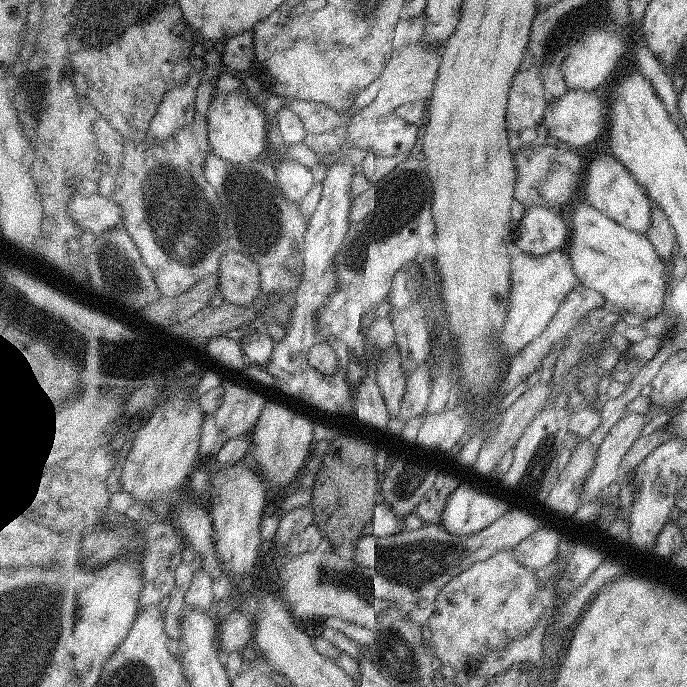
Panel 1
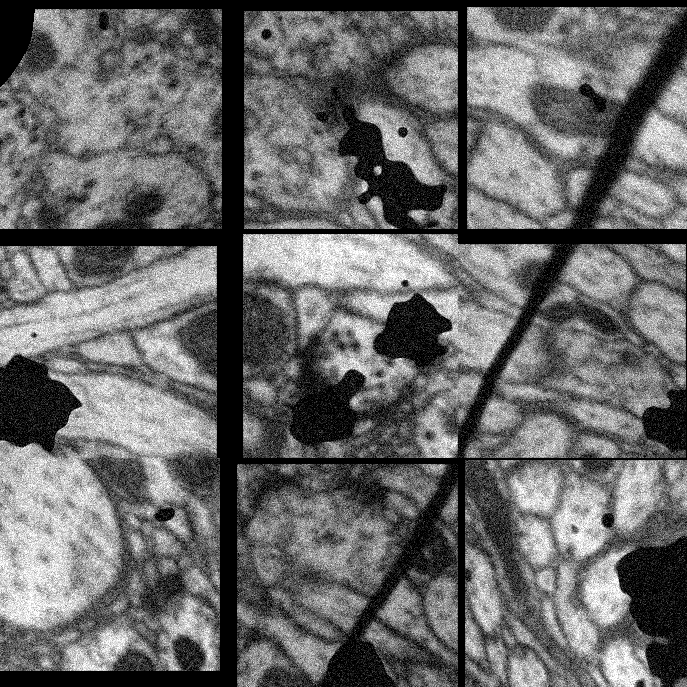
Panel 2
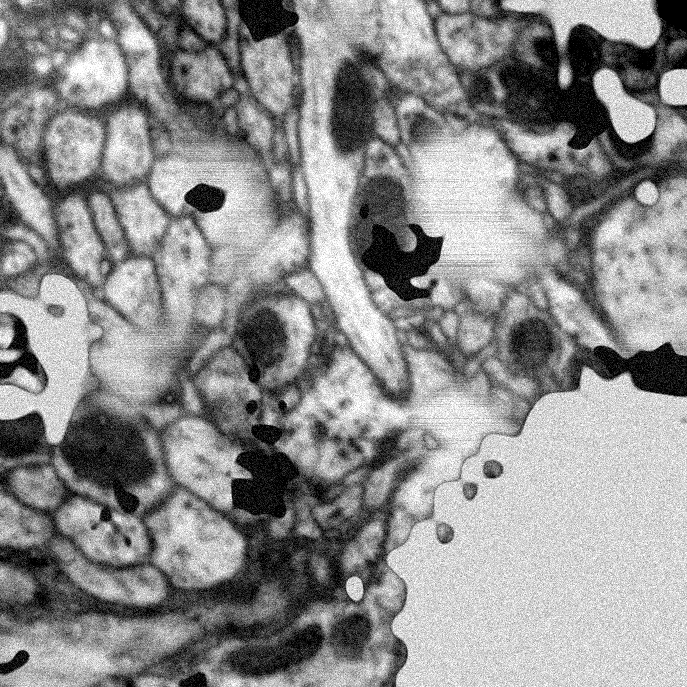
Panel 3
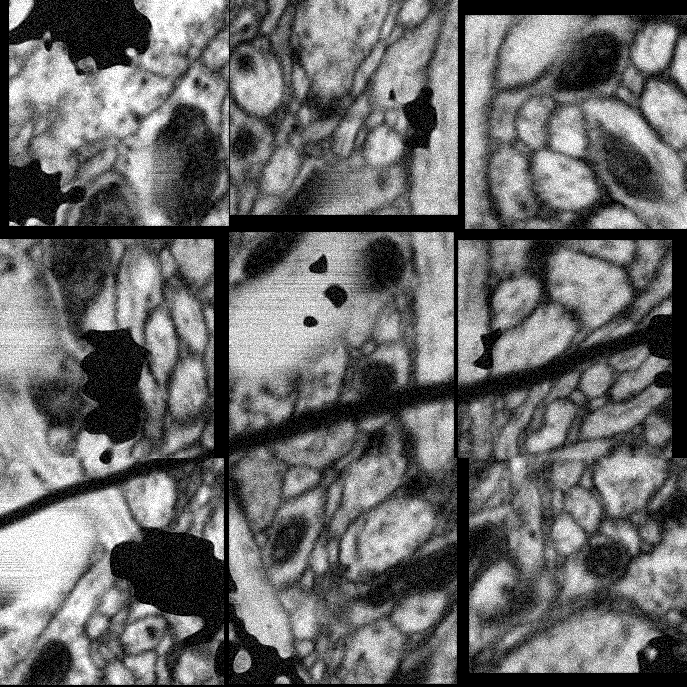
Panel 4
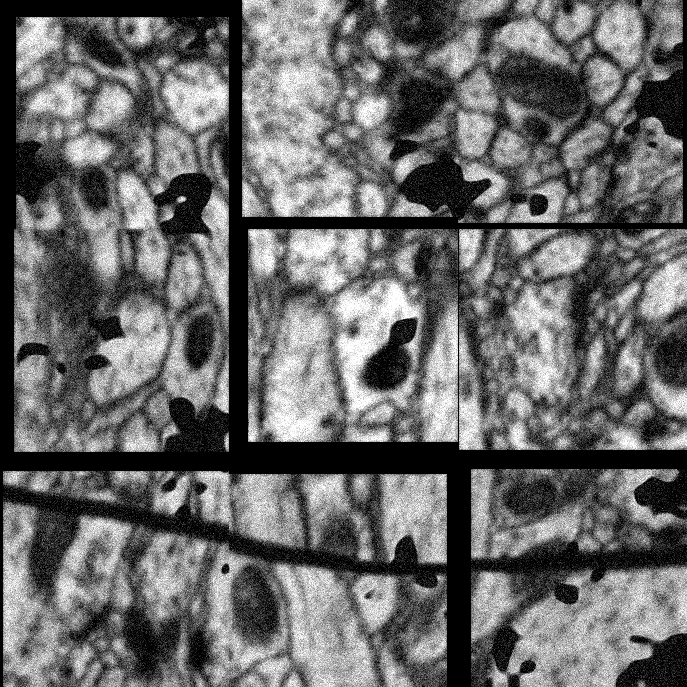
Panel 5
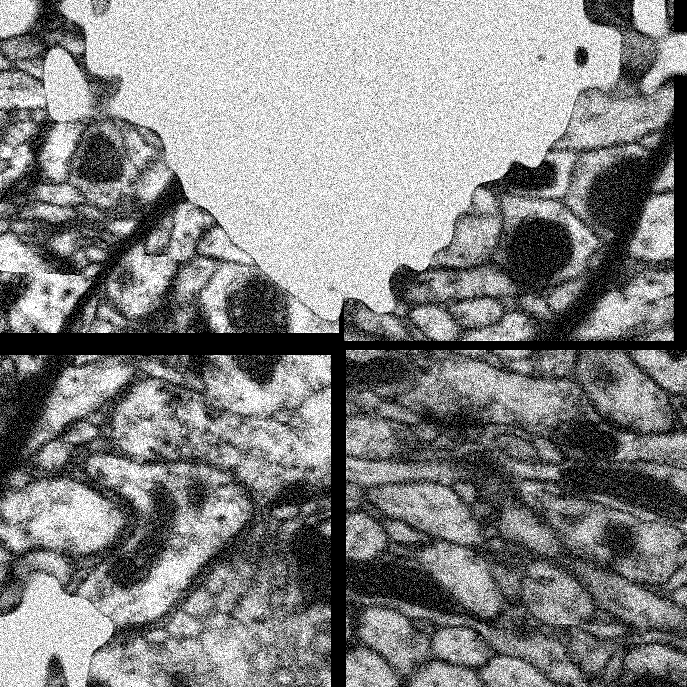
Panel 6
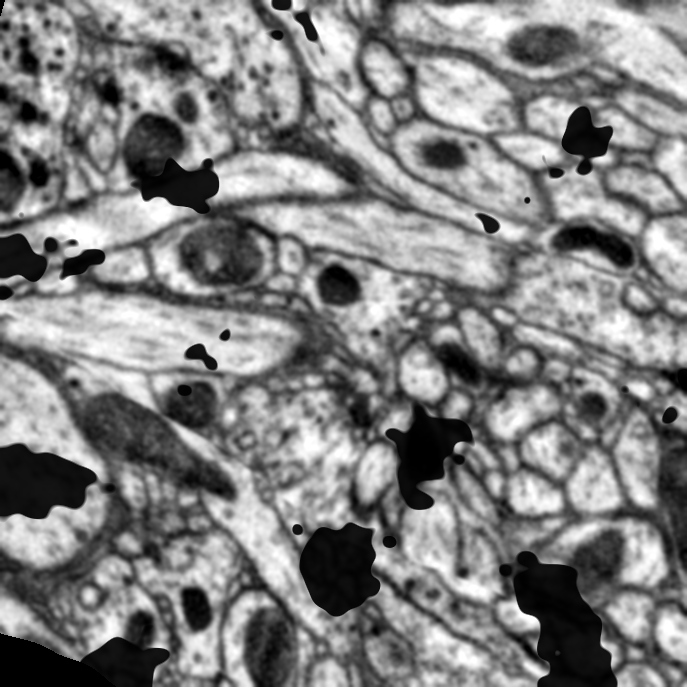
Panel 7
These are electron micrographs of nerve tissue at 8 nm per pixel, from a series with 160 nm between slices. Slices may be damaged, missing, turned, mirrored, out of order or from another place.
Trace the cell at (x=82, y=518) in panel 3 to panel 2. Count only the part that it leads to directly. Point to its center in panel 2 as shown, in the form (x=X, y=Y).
(x=505, y=166)

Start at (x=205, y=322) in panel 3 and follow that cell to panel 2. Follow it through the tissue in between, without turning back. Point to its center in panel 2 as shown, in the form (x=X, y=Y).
(x=496, y=414)

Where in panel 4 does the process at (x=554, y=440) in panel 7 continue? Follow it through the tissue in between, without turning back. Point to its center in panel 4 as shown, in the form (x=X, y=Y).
(x=563, y=181)

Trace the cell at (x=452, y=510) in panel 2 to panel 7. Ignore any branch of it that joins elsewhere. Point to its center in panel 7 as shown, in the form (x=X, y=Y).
(x=454, y=408)

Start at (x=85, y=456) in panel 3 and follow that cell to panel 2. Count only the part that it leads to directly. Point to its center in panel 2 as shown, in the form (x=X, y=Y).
(x=517, y=269)

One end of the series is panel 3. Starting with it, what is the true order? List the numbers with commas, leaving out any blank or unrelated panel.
3, 6, 2, 7, 5, 4, 1

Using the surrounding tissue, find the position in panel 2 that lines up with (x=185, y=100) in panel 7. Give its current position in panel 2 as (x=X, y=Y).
(x=153, y=196)

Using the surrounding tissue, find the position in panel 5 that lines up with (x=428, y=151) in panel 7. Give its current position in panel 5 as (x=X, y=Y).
(x=195, y=349)

